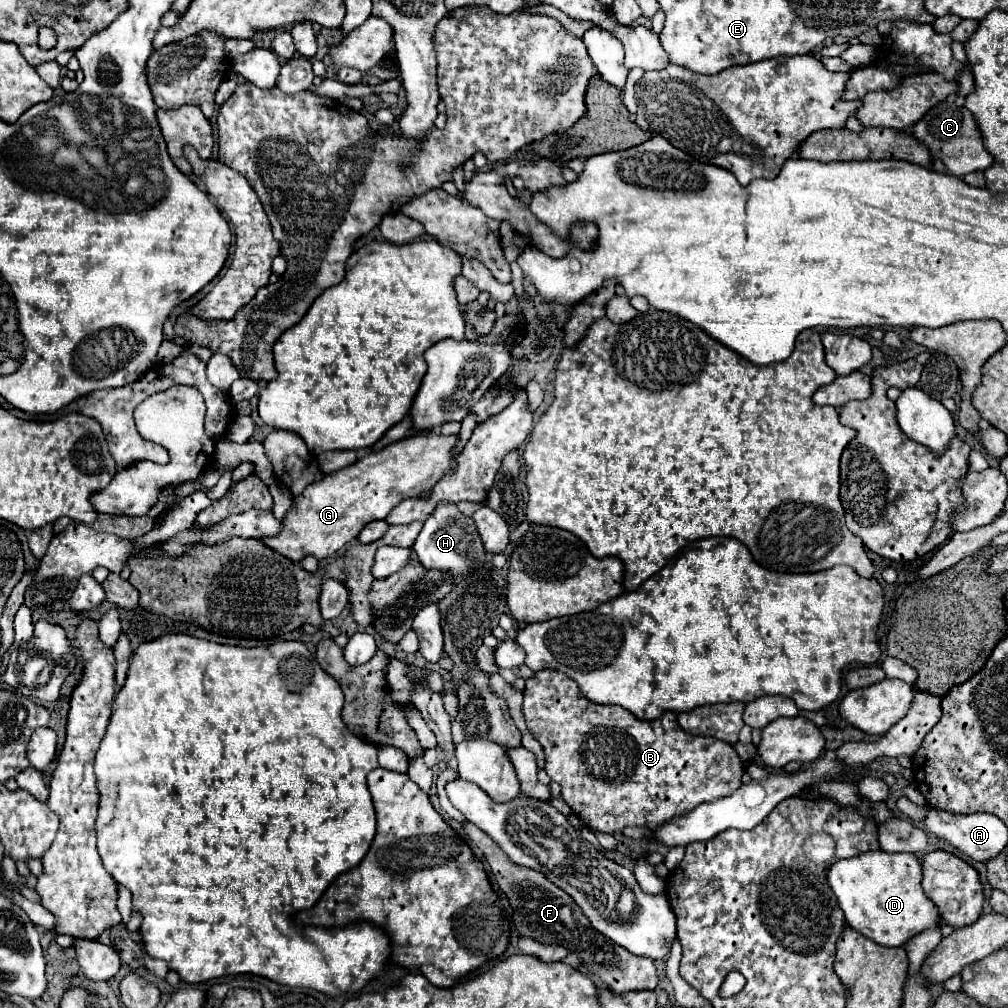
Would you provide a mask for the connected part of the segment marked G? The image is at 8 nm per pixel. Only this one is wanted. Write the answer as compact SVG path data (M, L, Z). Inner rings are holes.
M431 431L391 443L345 469L327 473L293 499L291 509L281 521L283 529L275 537L261 537L261 541L279 555L289 557L293 563L299 563L307 555L313 555L319 561L331 557L353 541L367 523L385 519L399 501L419 497L423 491L431 489L455 463L455 455L451 455L455 443L457 435L445 437Z

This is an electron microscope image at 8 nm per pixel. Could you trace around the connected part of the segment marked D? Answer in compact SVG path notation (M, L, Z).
M871 851L851 859L841 859L829 867L829 885L837 895L847 925L883 947L903 947L911 937L937 927L941 913L923 893L921 863L913 853Z

